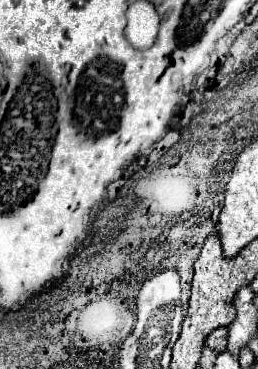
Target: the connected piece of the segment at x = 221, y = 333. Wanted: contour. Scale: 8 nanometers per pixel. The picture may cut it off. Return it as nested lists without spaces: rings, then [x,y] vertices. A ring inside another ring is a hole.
[[[218,327],[218,329],[214,329],[214,331],[206,337],[206,345],[208,345],[210,349],[214,349],[214,351],[222,351],[222,349],[226,349],[226,335],[228,335],[226,327]]]

